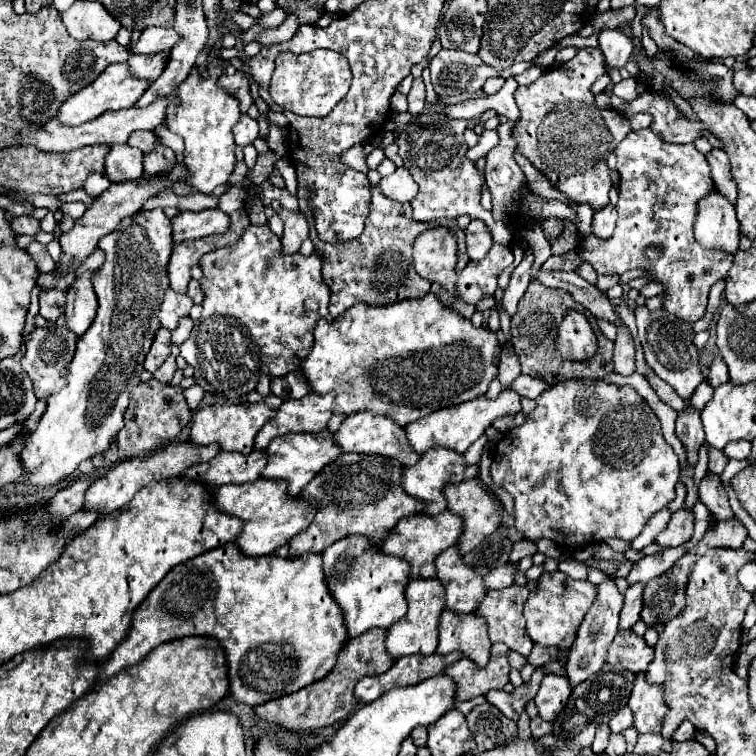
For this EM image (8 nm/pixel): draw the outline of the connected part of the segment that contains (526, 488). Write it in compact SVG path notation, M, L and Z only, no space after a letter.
M564 381L546 389L536 399L536 409L526 415L526 421L504 433L494 449L490 469L492 483L514 497L516 529L530 541L546 537L562 547L588 545L590 541L594 543L594 539L600 543L606 537L618 537L624 541L638 537L648 519L676 499L674 487L680 479L678 455L668 443L664 443L660 421L656 419L656 423L652 423L652 419L644 415L652 417L654 411L630 385L620 387L606 381Z

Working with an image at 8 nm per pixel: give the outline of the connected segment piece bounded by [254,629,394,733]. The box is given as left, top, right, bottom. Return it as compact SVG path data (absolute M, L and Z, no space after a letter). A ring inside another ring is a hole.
M372 629L372 633L364 633L364 637L352 639L345 645L343 666L337 662L336 667L324 679L320 679L296 693L290 693L280 699L272 699L264 705L258 705L254 709L256 715L264 721L274 721L276 725L296 731L296 733L318 731L328 725L334 725L340 719L346 719L350 709L356 707L356 699L352 695L356 681L360 681L364 675L378 675L380 671L384 673L394 663L386 653L384 639L386 639L386 629ZM348 705L350 705L350 709L348 709Z

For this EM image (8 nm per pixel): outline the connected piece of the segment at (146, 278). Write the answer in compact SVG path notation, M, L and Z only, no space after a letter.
M152 209L126 217L122 225L122 229L98 241L98 247L106 253L106 263L94 277L100 303L98 315L76 345L66 385L46 399L48 407L20 453L22 469L34 487L60 483L82 461L108 449L112 437L124 425L122 415L128 407L128 387L140 383L144 357L160 327L160 301L170 285L166 267L174 245L170 219L162 209Z

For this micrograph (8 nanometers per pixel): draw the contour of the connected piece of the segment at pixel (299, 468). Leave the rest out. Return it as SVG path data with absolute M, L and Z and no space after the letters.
M288 433L288 435L280 435L274 437L272 443L266 449L268 455L268 463L262 471L264 479L282 479L288 483L288 497L298 497L300 491L304 489L304 485L320 471L324 469L324 465L328 465L332 459L336 459L340 455L340 451L336 451L336 445L332 441L330 433L320 433L320 435L308 435L308 433Z

